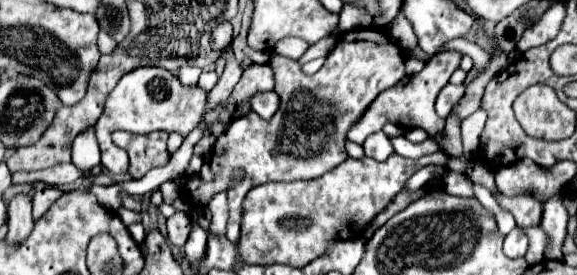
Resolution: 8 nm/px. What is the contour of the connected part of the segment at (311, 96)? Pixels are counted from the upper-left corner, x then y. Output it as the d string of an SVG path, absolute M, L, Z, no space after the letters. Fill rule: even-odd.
M360 28L342 34L340 42L314 76L306 76L298 62L278 54L270 54L268 64L274 72L274 90L280 96L278 112L270 120L264 120L254 112L232 120L228 130L216 140L210 158L210 166L216 174L214 186L202 182L202 178L188 178L182 188L194 206L206 204L214 190L228 192L230 218L226 236L234 242L240 234L242 202L254 186L318 178L342 164L348 158L344 148L348 130L362 118L370 102L374 102L382 90L396 86L406 76L404 50L398 44L392 44L392 38L384 28ZM236 170L244 172L240 180L234 180Z

